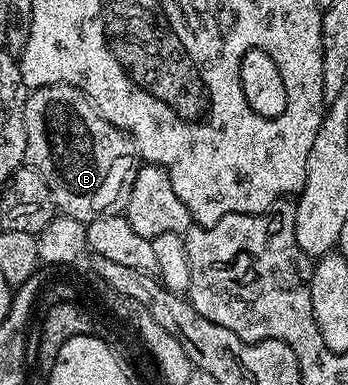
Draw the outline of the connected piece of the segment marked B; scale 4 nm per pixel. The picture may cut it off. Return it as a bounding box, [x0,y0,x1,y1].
[25,84,135,222]

